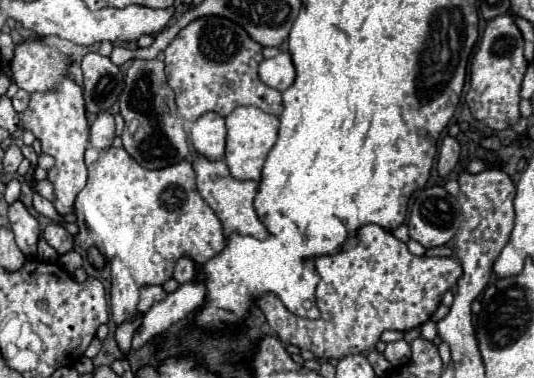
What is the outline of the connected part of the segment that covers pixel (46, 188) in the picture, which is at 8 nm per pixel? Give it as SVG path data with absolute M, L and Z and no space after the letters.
M44 180L44 182L32 182L30 186L32 186L32 190L34 190L34 192L42 194L42 196L44 196L44 198L48 198L50 202L54 200L54 186L52 186L52 182L50 182L50 180Z

